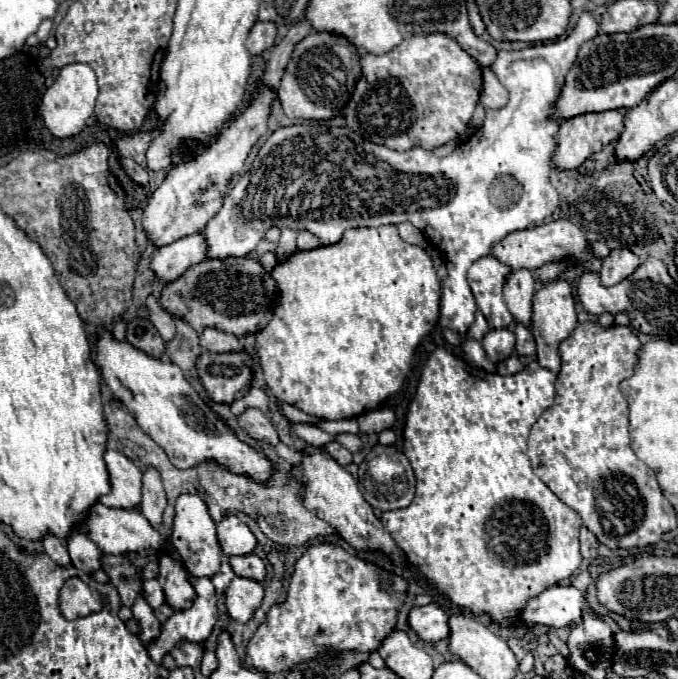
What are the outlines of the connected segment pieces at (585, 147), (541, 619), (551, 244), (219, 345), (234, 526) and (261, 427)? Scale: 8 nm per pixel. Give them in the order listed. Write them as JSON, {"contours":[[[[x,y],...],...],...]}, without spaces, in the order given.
{"contours":[[[[606,110],[606,112],[586,112],[574,118],[568,118],[562,122],[558,132],[558,146],[554,152],[554,164],[556,168],[574,170],[582,160],[590,158],[592,154],[600,152],[604,146],[608,146],[612,140],[616,140],[624,130],[624,114],[620,110]]],[[[550,586],[542,594],[528,600],[520,610],[518,620],[522,626],[574,626],[582,620],[586,608],[584,592],[574,586]]],[[[554,220],[544,226],[510,232],[504,240],[492,246],[492,256],[502,260],[502,264],[510,268],[528,268],[528,270],[536,270],[552,260],[562,260],[564,256],[572,256],[574,260],[580,262],[586,252],[588,252],[588,240],[586,236],[582,236],[582,230],[578,226],[570,224],[570,220]]],[[[206,328],[200,334],[200,346],[210,352],[240,352],[240,340],[232,334],[218,332],[216,328]]],[[[234,514],[226,516],[218,524],[218,542],[228,556],[244,556],[250,554],[256,548],[256,538],[250,532],[250,528],[240,522]]],[[[248,408],[240,418],[238,418],[238,424],[240,428],[254,440],[262,440],[262,442],[268,442],[272,446],[278,444],[278,434],[272,426],[272,422],[268,420],[268,416],[258,410],[258,408]]]]}

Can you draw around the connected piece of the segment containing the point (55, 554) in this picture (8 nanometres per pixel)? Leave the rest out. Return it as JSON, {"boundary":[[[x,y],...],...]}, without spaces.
{"boundary":[[[44,536],[42,546],[44,546],[44,552],[46,552],[58,566],[70,566],[70,564],[72,564],[64,542],[60,542],[56,536]]]}

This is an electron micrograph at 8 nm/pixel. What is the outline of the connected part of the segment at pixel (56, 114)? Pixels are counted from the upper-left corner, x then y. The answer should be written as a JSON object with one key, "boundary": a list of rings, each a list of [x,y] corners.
{"boundary":[[[68,64],[68,66],[64,66],[60,70],[56,82],[42,96],[42,120],[44,120],[44,126],[56,138],[76,136],[84,128],[86,120],[92,116],[96,96],[98,96],[96,74],[88,64]]]}

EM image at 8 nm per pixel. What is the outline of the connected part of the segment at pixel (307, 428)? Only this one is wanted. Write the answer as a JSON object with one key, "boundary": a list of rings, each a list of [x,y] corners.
{"boundary":[[[292,424],[290,426],[290,432],[292,432],[292,436],[298,436],[298,438],[302,438],[302,440],[306,440],[308,444],[312,444],[312,446],[318,446],[318,448],[322,448],[326,442],[332,442],[334,440],[334,436],[332,434],[326,434],[326,432],[322,432],[320,428],[314,428],[314,426],[310,426],[310,424]]]}

